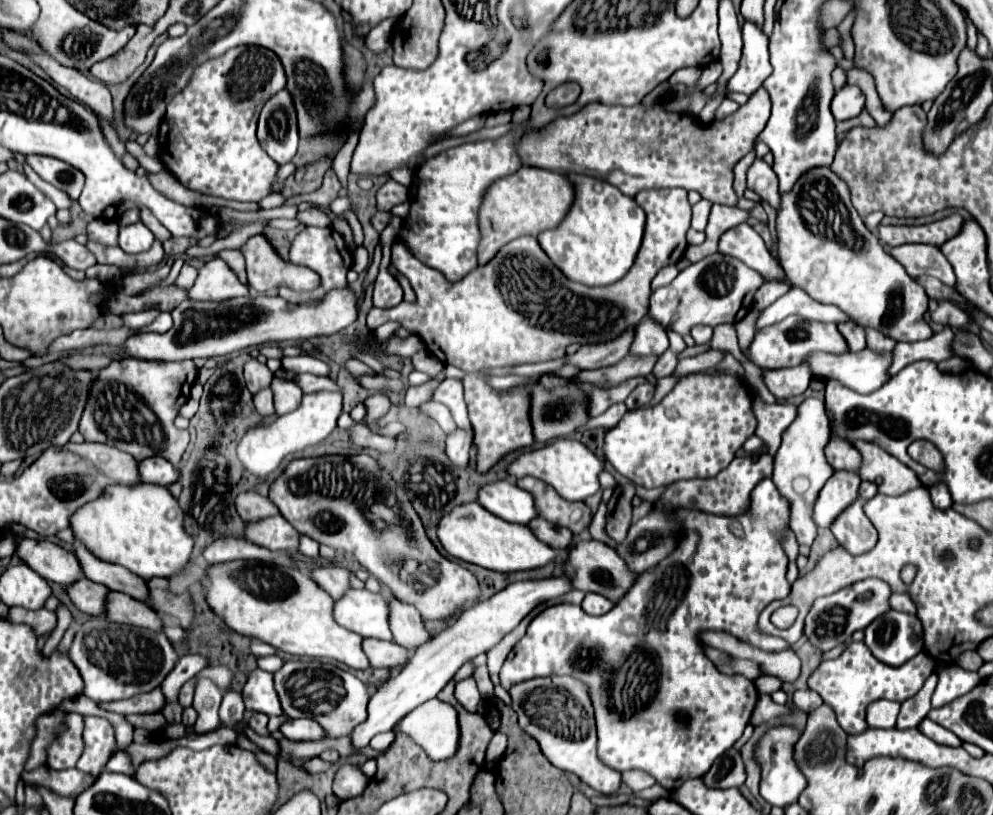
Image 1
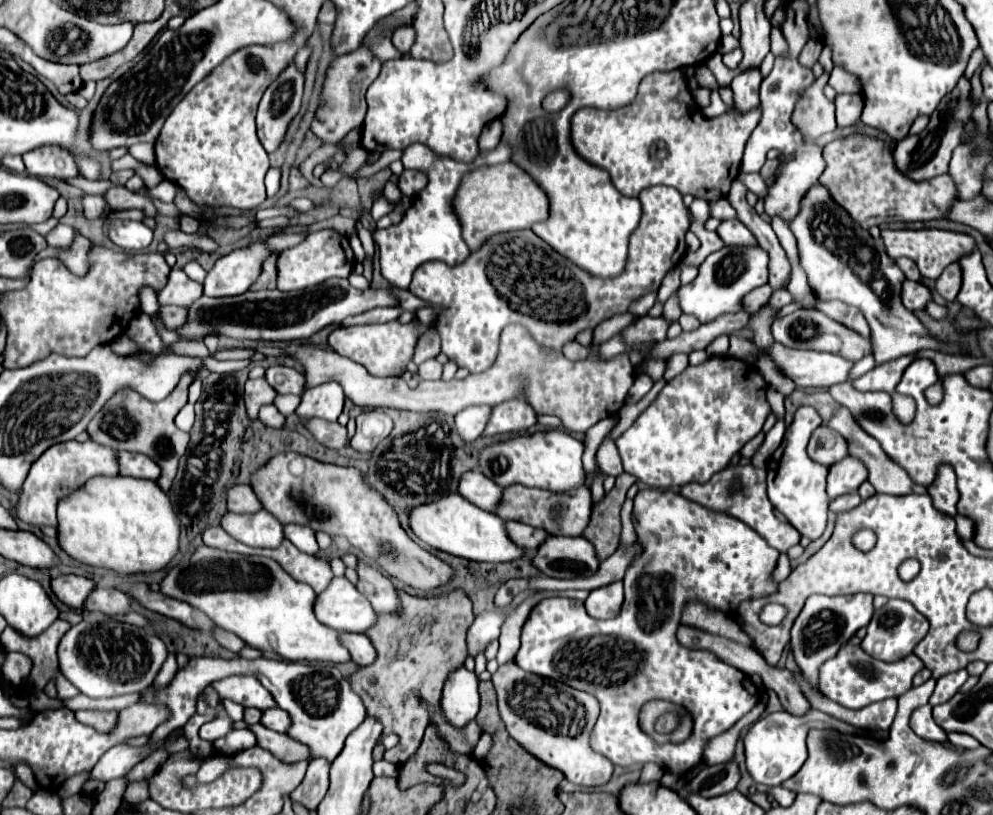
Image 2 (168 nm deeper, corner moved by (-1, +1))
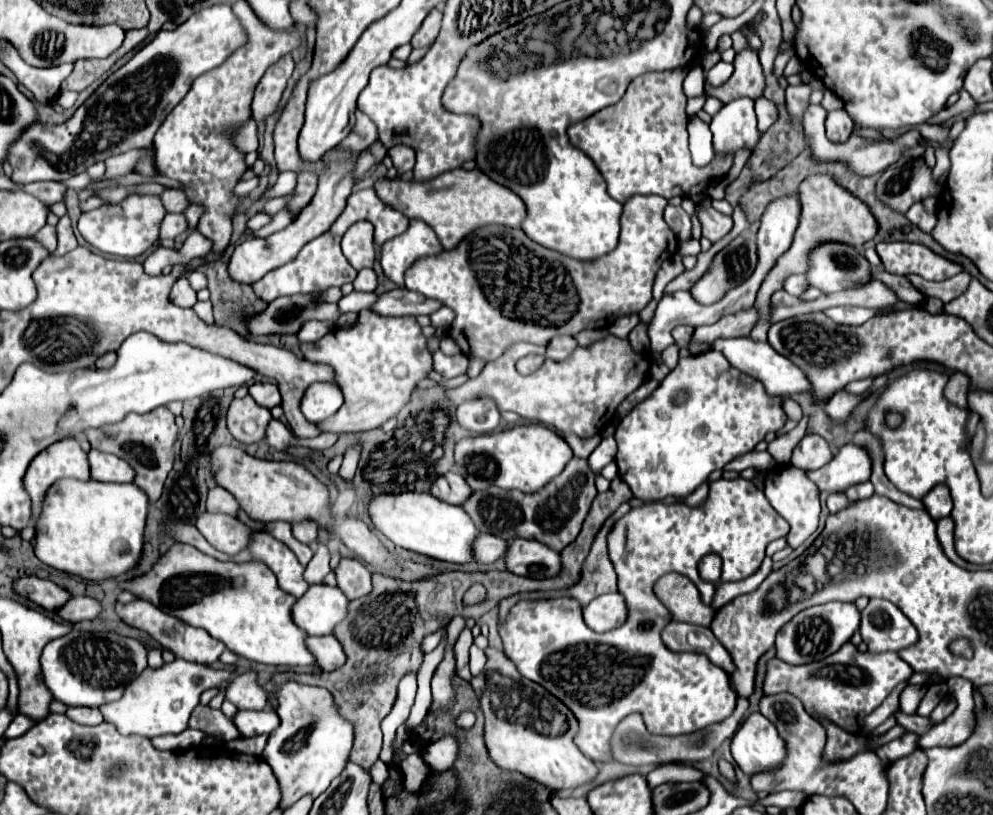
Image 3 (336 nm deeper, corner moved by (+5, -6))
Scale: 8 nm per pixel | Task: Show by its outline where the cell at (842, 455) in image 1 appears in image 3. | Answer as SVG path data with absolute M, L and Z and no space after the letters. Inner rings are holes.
M807 434L795 446L791 464L801 470L817 470L817 468L825 466L827 462L831 462L831 458L833 458L833 452L831 452L831 446L827 444L827 440L817 434Z

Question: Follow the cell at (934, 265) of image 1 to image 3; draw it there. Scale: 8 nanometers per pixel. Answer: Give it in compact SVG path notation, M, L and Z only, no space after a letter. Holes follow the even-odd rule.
M959 272L953 278L947 278L943 282L929 282L923 280L917 274L907 274L907 280L923 294L923 296L931 296L931 298L939 298L943 304L951 302L953 298L961 296L961 292L965 292L965 288L969 286L971 276L967 272Z

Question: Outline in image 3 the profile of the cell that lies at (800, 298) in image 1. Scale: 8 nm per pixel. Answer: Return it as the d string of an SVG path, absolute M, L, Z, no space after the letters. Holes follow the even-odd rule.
M793 274L793 276L789 276L787 280L785 280L785 286L783 286L791 296L801 296L805 290L807 290L807 284L805 284L805 276L797 276L797 274Z

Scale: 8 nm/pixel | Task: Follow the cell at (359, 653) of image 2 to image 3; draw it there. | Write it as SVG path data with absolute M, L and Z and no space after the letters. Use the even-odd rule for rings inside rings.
M309 636L309 650L317 656L317 664L325 672L337 670L347 662L345 650L335 636L319 636L319 638Z

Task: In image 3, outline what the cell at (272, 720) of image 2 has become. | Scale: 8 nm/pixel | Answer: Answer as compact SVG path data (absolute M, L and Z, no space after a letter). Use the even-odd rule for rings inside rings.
M271 708L261 712L237 712L233 722L237 722L237 728L245 738L257 734L271 734L279 726L279 718Z

